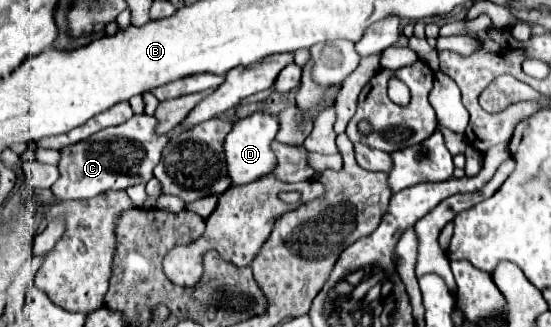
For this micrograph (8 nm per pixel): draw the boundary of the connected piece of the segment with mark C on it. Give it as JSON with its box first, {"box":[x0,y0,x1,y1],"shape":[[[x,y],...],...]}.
{"box":[51,114,167,200],"shape":[[[135,114],[119,126],[105,128],[83,142],[63,148],[59,160],[61,176],[51,186],[51,192],[59,200],[71,200],[97,196],[107,190],[125,190],[135,184],[147,184],[153,178],[153,168],[161,160],[161,152],[167,142],[167,134],[157,134],[157,118]]]}

